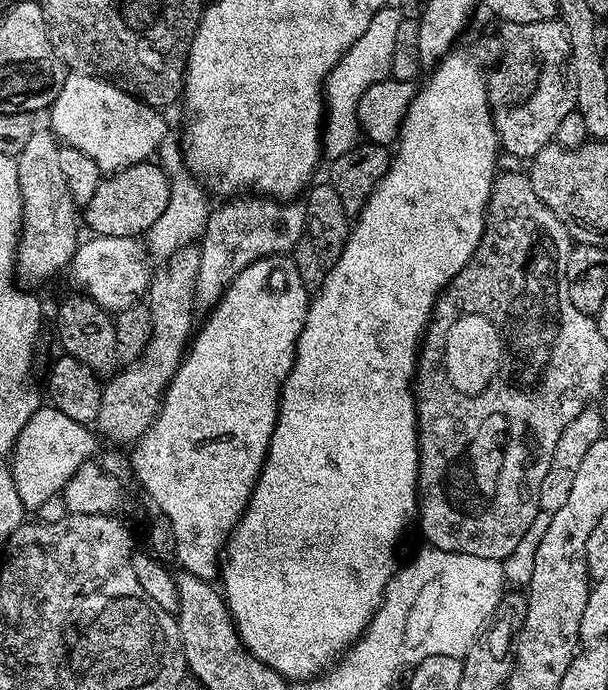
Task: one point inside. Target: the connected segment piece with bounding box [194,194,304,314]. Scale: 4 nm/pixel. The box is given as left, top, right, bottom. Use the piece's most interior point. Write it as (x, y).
(251, 227)

